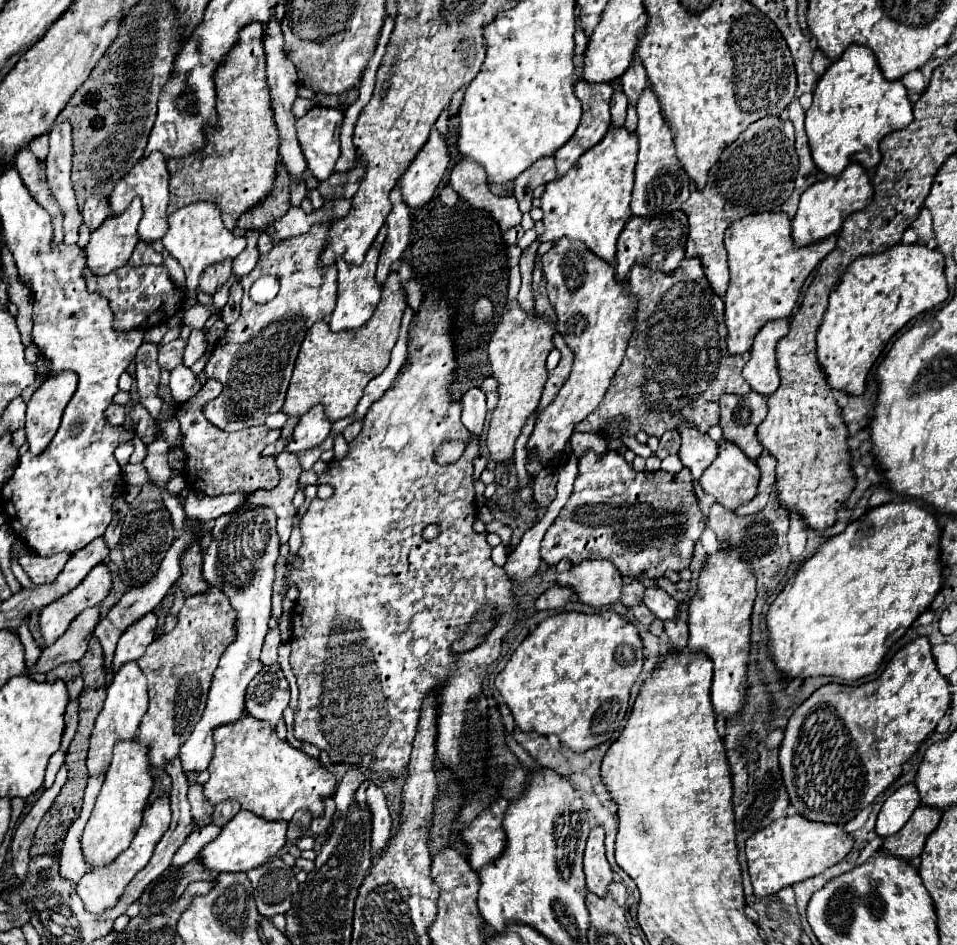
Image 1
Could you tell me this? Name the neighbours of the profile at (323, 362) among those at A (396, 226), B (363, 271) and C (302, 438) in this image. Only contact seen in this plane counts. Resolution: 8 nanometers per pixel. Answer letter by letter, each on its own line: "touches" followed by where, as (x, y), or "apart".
A: touches (387, 278)
B: touches (363, 324)
C: touches (323, 411)

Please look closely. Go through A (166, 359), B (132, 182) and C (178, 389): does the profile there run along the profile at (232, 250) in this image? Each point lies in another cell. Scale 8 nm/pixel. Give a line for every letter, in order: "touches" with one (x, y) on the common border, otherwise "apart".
A: apart
B: touches (167, 228)
C: apart

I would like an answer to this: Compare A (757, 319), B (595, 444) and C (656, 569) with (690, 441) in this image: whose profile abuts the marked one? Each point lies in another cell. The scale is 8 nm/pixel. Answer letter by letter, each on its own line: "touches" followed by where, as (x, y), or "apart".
A: apart
B: apart
C: touches (689, 471)

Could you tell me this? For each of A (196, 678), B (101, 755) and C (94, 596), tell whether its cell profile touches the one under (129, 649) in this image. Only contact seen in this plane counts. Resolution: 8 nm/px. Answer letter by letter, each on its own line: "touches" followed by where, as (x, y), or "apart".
A: touches (145, 650)
B: touches (123, 665)
C: apart

